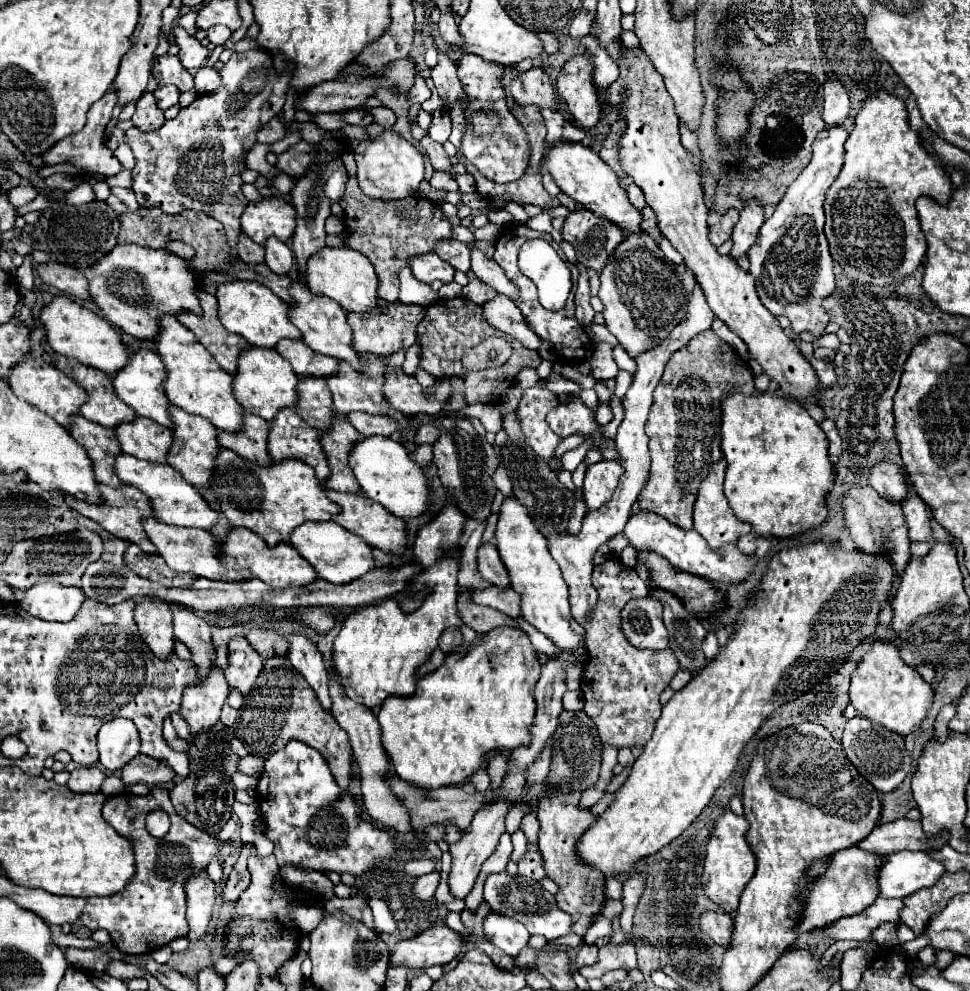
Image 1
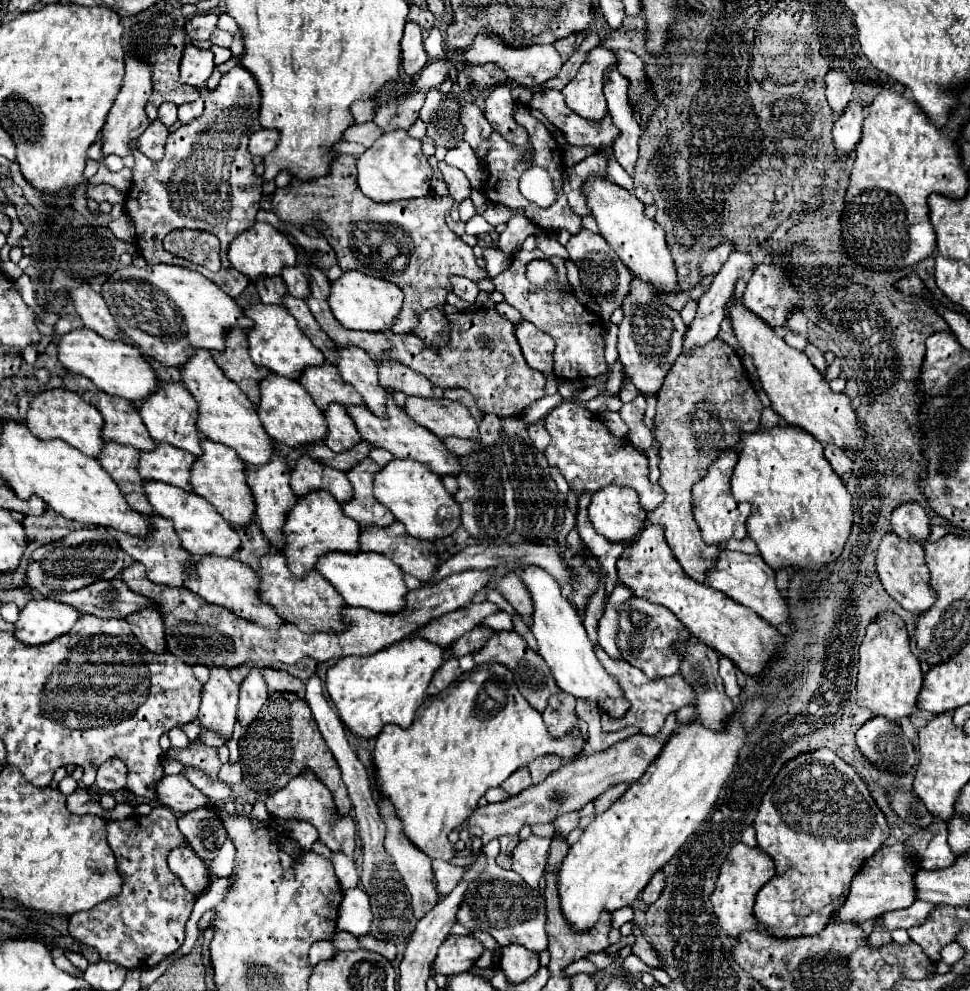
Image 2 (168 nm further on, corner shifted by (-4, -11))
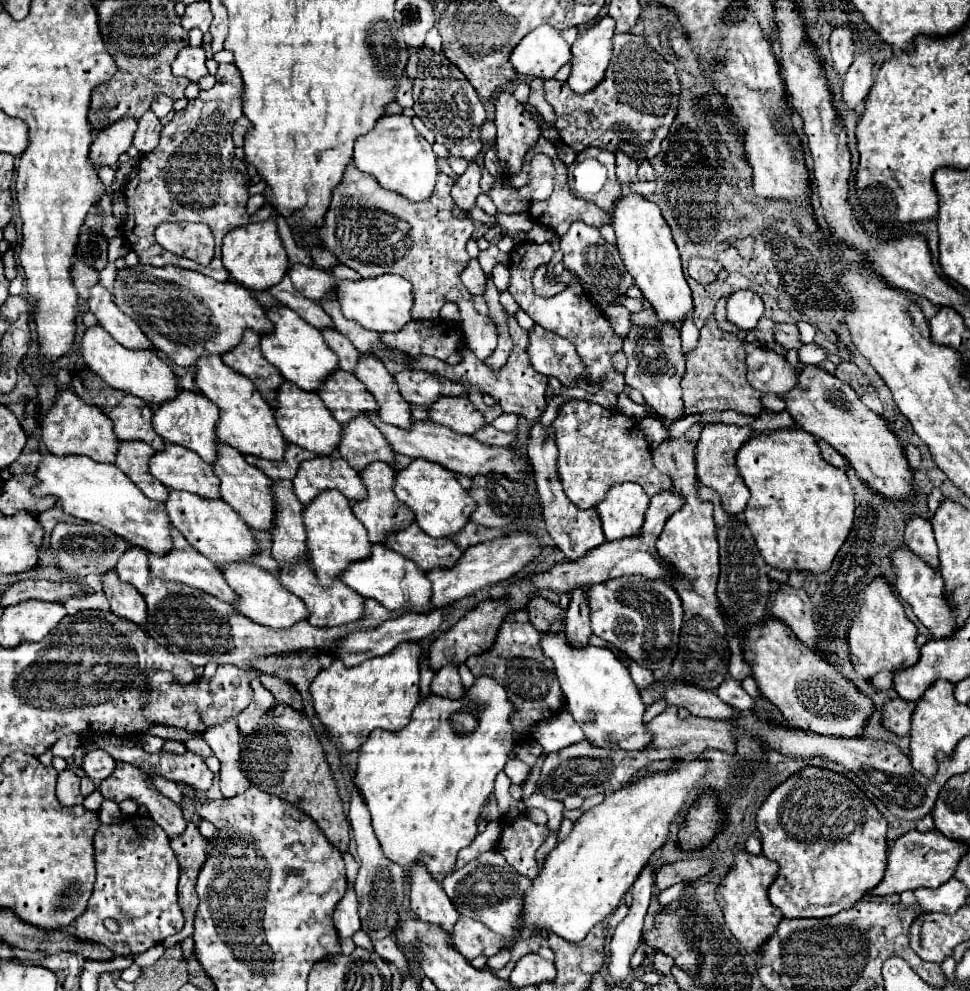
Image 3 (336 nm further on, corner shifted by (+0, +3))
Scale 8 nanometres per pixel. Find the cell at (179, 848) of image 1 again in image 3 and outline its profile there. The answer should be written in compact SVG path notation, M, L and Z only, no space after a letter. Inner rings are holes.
M132 815L114 825L100 825L94 835L94 861L96 861L96 883L94 893L88 901L88 909L84 915L76 919L76 937L92 943L102 943L112 949L116 955L132 957L148 951L150 947L162 943L166 937L178 933L184 927L184 917L178 907L178 881L180 866L170 846L170 839L160 825L156 825L150 817ZM112 917L118 921L120 931L110 933L104 927L104 919Z

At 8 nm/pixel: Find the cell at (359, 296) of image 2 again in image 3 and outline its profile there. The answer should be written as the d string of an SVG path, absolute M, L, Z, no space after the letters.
M380 275L376 279L360 281L340 281L338 301L346 319L360 323L364 329L378 333L396 333L408 321L412 321L412 285L400 275Z

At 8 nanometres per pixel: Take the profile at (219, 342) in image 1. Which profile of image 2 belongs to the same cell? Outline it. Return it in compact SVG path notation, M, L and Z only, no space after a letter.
M228 329L224 333L224 339L226 339L226 349L218 351L216 365L224 371L228 379L232 379L248 395L248 399L254 405L258 405L260 401L258 381L268 375L268 369L256 367L256 363L252 363L242 329Z

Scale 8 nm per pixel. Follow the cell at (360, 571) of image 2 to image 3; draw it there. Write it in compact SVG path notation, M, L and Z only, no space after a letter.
M374 545L372 555L366 561L352 563L340 577L348 587L352 587L358 595L366 599L376 599L386 609L404 609L414 613L430 613L428 609L428 597L432 597L432 585L426 577L426 573L410 559L402 557L400 553L386 549L384 545Z

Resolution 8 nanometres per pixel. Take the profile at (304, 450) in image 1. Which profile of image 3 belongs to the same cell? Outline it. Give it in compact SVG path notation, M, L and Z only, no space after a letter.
M334 455L304 461L292 483L302 505L310 505L326 489L338 489L350 501L362 501L368 495L360 475L342 457Z

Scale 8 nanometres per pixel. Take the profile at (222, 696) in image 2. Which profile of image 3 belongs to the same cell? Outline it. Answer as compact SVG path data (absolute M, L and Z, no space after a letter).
M228 719L224 725L208 729L204 741L210 745L220 761L220 791L226 799L244 793L250 787L242 767L240 767L240 733L236 721Z

